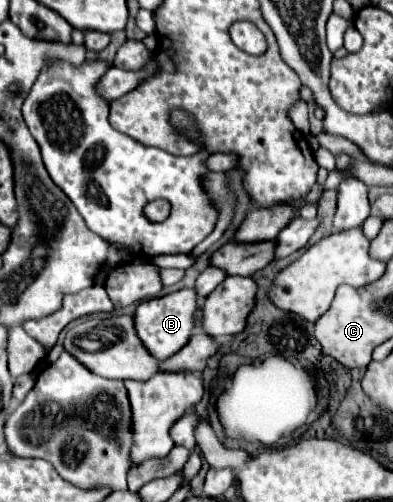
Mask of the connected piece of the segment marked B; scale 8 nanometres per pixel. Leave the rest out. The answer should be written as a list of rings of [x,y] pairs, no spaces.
[[[184,288],[160,298],[152,298],[146,302],[140,302],[140,306],[136,308],[134,314],[134,322],[136,322],[136,332],[140,336],[140,340],[144,342],[144,346],[152,352],[152,356],[156,356],[158,360],[166,360],[170,356],[174,356],[178,350],[182,350],[186,346],[186,342],[192,336],[192,330],[196,326],[196,314],[200,310],[198,298],[196,298],[196,290],[194,288]]]

